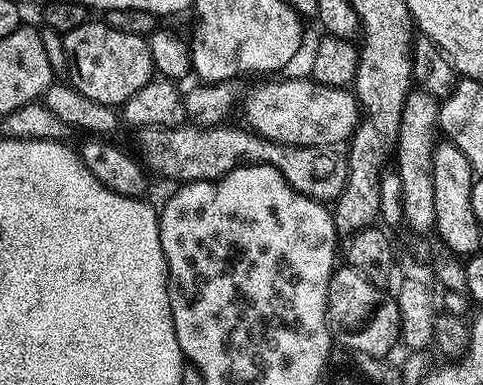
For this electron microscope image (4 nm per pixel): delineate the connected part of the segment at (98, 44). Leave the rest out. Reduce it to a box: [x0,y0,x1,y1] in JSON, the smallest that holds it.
[63,21,155,108]

